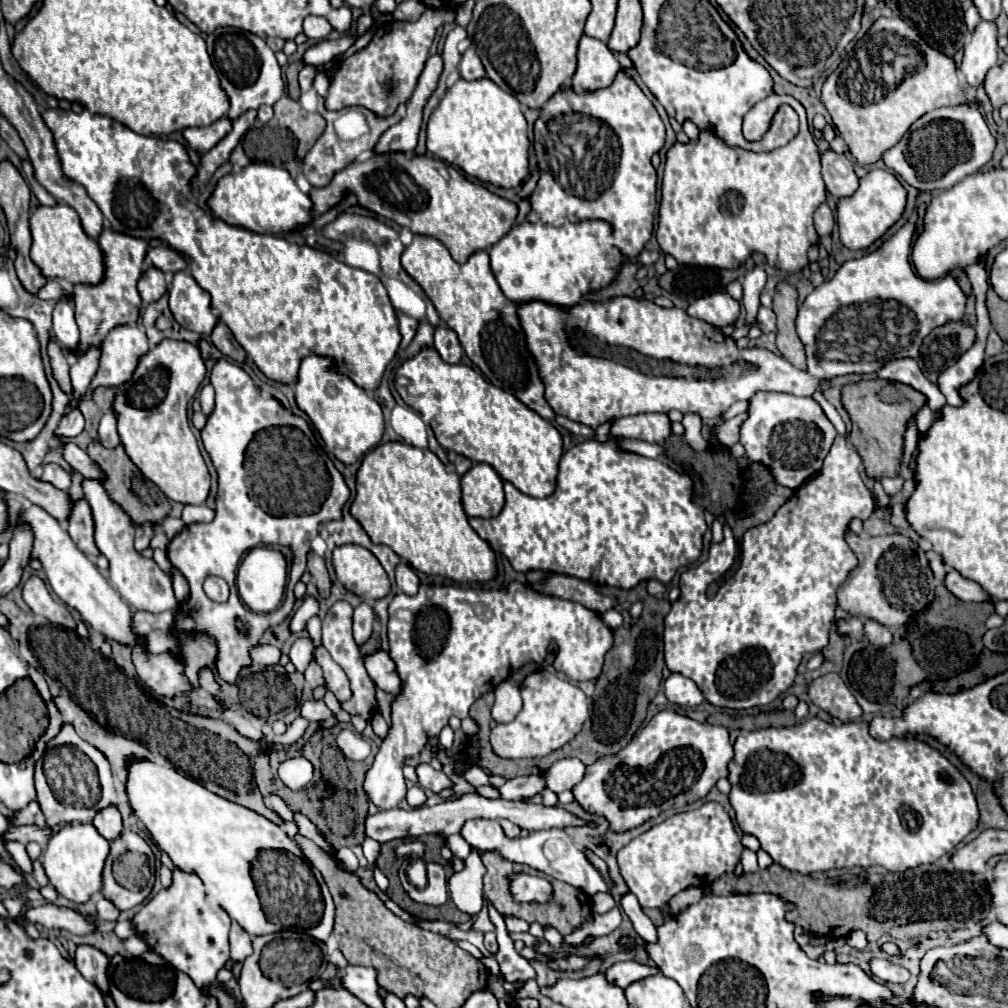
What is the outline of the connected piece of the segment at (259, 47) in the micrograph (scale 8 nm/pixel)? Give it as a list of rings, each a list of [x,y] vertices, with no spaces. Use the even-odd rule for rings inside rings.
[[[225,26],[207,34],[205,42],[209,56],[213,56],[221,88],[229,96],[231,104],[227,112],[229,120],[237,120],[243,112],[247,112],[249,108],[259,108],[261,104],[273,106],[285,94],[285,84],[281,78],[281,68],[277,64],[275,52],[265,44],[263,38],[239,28]],[[253,70],[257,70],[255,80],[253,80]]]

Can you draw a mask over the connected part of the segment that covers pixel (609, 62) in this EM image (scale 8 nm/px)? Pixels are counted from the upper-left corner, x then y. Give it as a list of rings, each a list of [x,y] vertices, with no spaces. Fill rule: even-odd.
[[[583,36],[579,42],[577,58],[577,72],[571,80],[571,90],[577,94],[589,94],[607,88],[619,72],[619,62],[615,54],[609,52],[607,44],[603,44],[601,40]]]

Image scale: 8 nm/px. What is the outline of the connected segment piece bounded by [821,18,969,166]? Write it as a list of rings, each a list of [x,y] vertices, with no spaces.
[[[877,18],[869,32],[855,44],[853,60],[843,62],[825,80],[821,100],[861,166],[877,162],[881,152],[893,148],[923,114],[941,106],[969,102],[955,60],[929,46],[903,18]]]

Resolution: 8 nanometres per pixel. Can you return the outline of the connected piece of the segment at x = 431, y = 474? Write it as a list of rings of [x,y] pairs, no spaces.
[[[387,442],[387,444],[381,444],[377,448],[373,448],[371,452],[367,452],[367,456],[363,458],[363,464],[359,468],[359,474],[357,474],[357,496],[355,496],[355,502],[351,504],[351,514],[359,520],[359,524],[363,526],[363,530],[369,534],[369,538],[375,542],[375,544],[385,544],[389,546],[397,556],[401,556],[403,560],[407,560],[415,570],[423,572],[423,574],[431,574],[431,576],[443,576],[443,578],[449,578],[457,584],[477,584],[477,582],[489,582],[497,576],[497,558],[495,558],[495,552],[493,548],[489,546],[489,542],[481,540],[479,534],[469,526],[467,522],[467,514],[463,510],[463,504],[461,504],[461,478],[457,472],[447,472],[445,470],[445,464],[429,450],[429,448],[413,448],[405,442]]]

